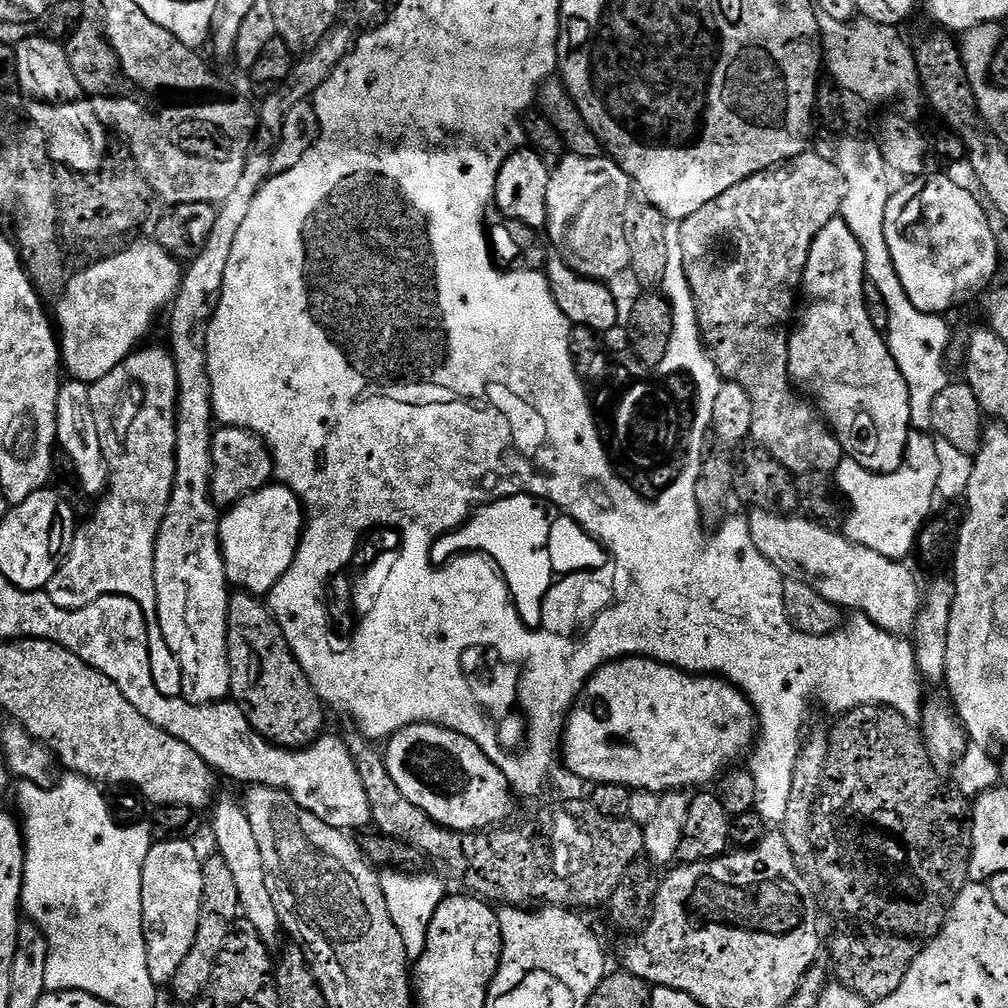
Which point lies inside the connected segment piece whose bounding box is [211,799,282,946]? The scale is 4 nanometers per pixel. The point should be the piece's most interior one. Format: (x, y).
(235, 842)

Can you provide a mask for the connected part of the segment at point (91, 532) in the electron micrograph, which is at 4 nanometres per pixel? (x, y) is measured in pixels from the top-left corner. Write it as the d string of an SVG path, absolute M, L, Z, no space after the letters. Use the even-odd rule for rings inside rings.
M141 347L139 350L127 356L122 363L106 378L94 382L90 386L90 406L94 406L94 422L98 422L98 438L102 442L102 454L108 463L108 487L103 496L99 497L96 509L92 512L92 517L88 521L81 523L76 529L76 537L72 543L72 548L60 564L60 569L50 578L47 586L48 597L54 602L54 606L63 608L81 608L90 602L94 602L99 596L129 596L138 606L142 606L146 626L148 627L148 645L150 646L150 670L154 674L154 682L158 690L162 690L164 696L183 697L184 687L182 686L182 670L178 658L174 658L174 650L166 646L166 638L162 634L162 626L158 622L158 610L156 609L156 587L154 586L154 550L156 549L156 539L162 526L162 518L166 518L166 510L170 502L170 494L174 490L174 474L176 473L176 403L178 402L178 378L176 377L176 367L171 351L164 348Z

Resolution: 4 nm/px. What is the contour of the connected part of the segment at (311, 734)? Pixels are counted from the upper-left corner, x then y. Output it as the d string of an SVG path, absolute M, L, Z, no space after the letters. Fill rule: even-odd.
M243 590L233 591L228 598L228 665L231 699L270 744L306 748L320 739L326 713L320 695L310 686L273 609L261 597Z

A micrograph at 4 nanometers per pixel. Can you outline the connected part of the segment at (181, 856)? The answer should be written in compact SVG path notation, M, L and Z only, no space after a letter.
M161 839L153 843L142 866L142 926L146 938L146 966L150 970L150 978L157 986L171 985L174 974L178 974L178 966L182 966L186 954L190 954L190 946L194 946L194 938L198 934L203 866L202 856L196 853L194 845L192 840Z

